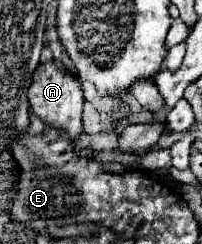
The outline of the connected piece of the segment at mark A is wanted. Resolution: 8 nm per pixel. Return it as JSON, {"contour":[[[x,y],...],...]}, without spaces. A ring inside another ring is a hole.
{"contour":[[[44,63],[34,71],[32,85],[28,87],[28,103],[30,111],[44,121],[46,127],[54,127],[58,131],[64,131],[70,141],[76,141],[82,135],[82,89],[76,77],[68,71],[58,69],[54,63]]]}

